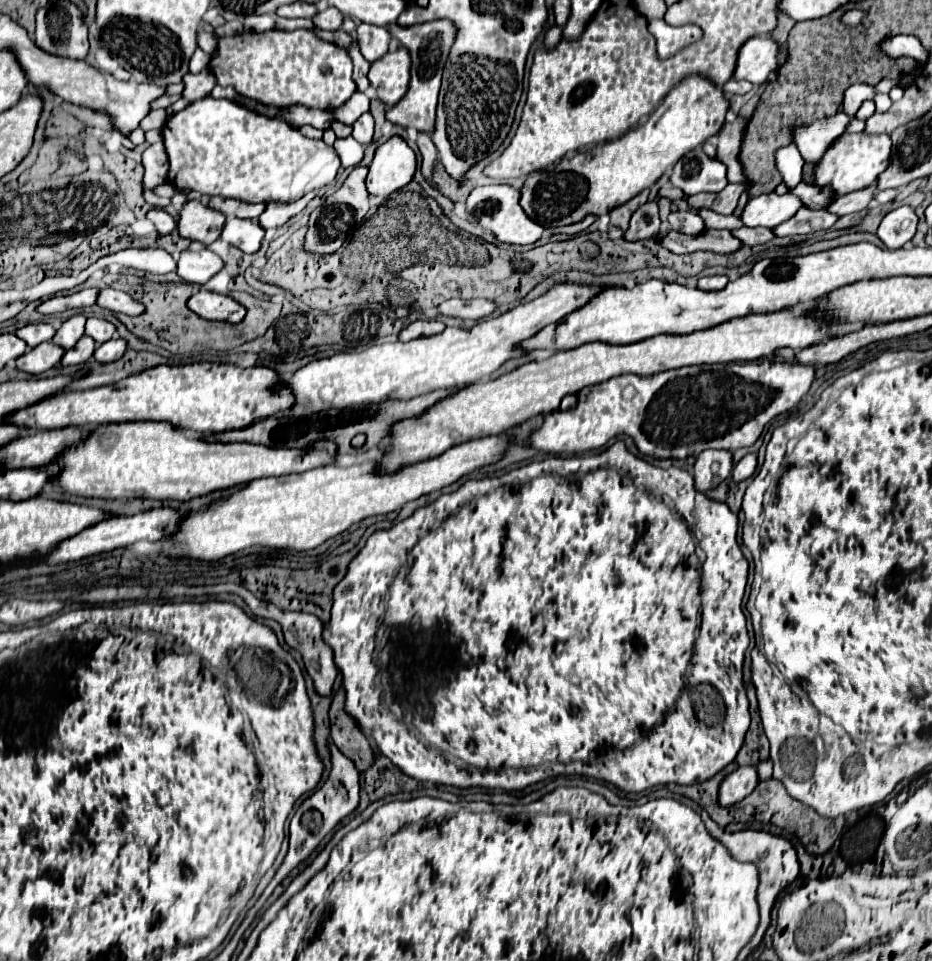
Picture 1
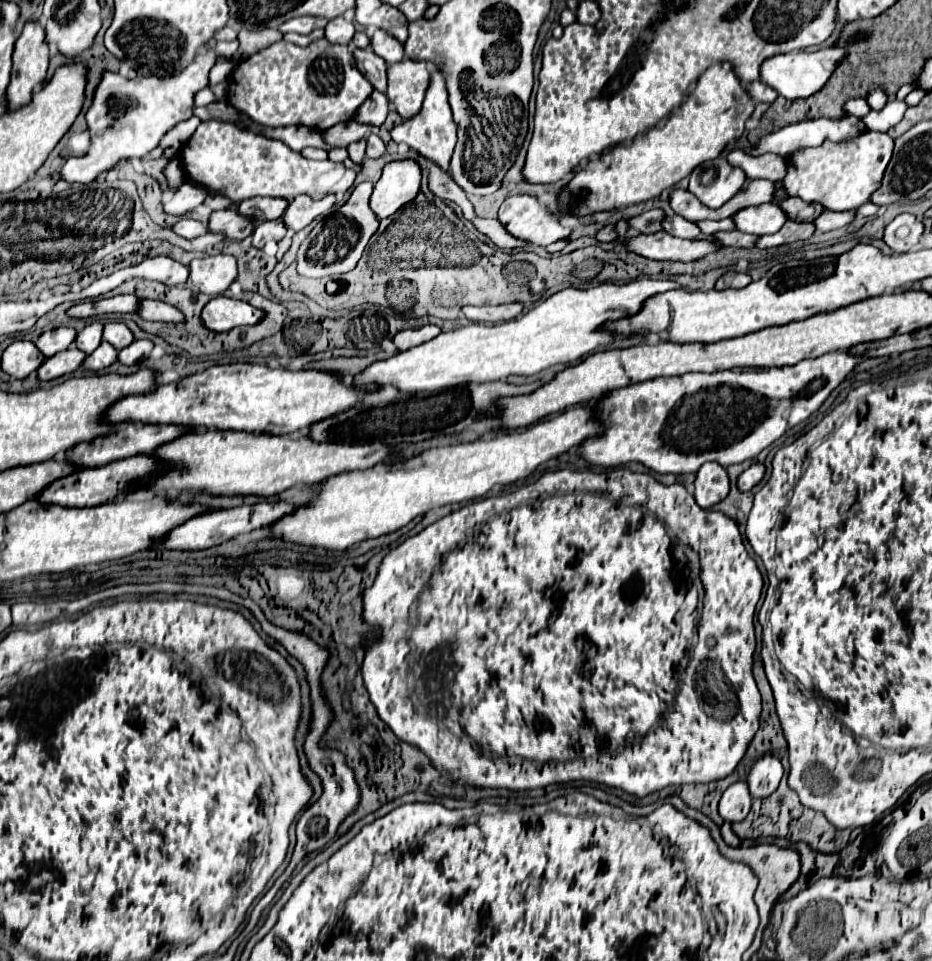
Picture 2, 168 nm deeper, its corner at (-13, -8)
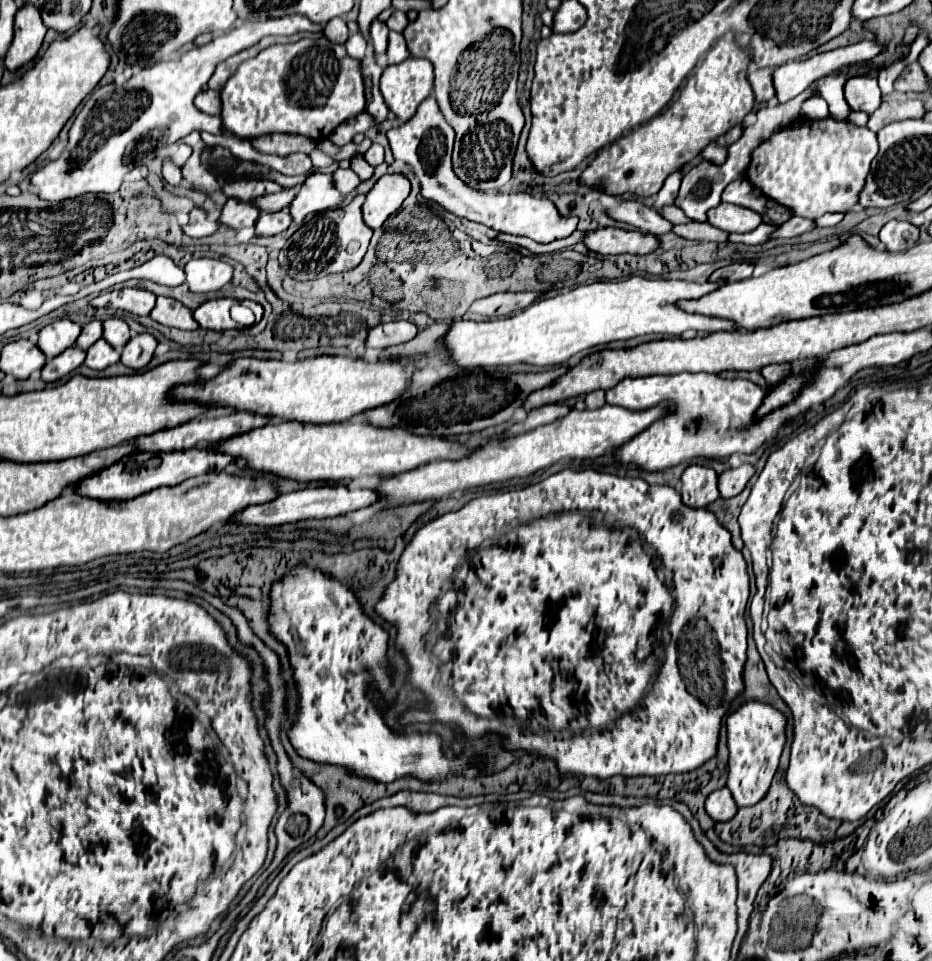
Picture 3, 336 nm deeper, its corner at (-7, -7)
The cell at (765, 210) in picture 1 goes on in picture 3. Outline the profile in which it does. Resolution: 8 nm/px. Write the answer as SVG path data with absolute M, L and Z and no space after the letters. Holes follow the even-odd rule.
M720 203L716 209L708 211L708 223L726 233L746 233L756 229L762 223L762 219L752 209Z

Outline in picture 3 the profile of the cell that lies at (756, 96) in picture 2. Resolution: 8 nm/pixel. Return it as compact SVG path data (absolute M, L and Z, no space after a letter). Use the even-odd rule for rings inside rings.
M752 69L748 79L750 79L750 85L754 89L758 103L766 103L776 97L774 85L772 85L772 69Z

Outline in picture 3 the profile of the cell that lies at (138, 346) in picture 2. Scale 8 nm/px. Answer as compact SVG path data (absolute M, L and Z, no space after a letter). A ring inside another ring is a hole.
M140 333L126 343L120 361L132 369L144 369L152 361L156 345L158 341L152 333Z

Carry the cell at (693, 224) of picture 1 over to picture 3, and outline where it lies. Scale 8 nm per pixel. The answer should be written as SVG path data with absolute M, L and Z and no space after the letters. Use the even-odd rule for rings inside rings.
M622 199L618 201L616 209L608 209L606 211L608 217L612 217L614 221L620 223L628 223L636 229L640 229L642 233L652 233L652 235L662 235L662 233L670 233L672 231L672 223L664 221L664 217L660 217L656 213L656 209L646 207L640 201L632 201L632 199Z

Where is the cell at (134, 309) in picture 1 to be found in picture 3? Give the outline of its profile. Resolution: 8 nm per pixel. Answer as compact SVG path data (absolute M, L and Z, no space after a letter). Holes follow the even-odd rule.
M158 297L156 307L152 309L150 317L166 327L176 327L176 329L198 329L192 311L184 307L180 301L170 299L170 297Z

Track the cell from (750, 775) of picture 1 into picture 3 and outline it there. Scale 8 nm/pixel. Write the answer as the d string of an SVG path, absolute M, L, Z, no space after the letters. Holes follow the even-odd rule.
M726 787L712 791L706 799L706 813L714 821L730 821L736 815L736 811L738 811L738 807Z

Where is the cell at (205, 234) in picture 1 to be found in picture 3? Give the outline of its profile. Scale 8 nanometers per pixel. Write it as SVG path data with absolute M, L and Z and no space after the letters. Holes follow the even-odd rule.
M228 199L228 203L222 209L220 223L228 225L232 229L242 229L242 227L252 227L260 215L260 209L252 205L252 201L244 203L238 199Z

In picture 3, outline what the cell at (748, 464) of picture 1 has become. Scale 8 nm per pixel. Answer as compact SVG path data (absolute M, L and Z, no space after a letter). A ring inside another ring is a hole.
M746 463L742 467L728 469L728 471L720 473L718 475L718 491L720 491L720 497L730 499L734 495L740 495L752 475L754 475L754 467L752 465L746 465Z

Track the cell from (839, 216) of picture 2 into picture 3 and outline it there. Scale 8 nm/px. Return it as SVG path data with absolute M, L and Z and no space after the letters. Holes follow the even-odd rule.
M790 217L786 223L776 227L776 233L772 233L770 239L788 239L788 237L798 237L806 231L814 229L814 221L804 219L804 217Z

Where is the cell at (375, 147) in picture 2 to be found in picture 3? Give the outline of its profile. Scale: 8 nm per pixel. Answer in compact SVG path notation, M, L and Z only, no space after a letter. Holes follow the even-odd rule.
M374 143L374 145L368 149L368 153L364 155L364 159L366 159L372 167L378 167L378 165L384 161L384 149L382 149L382 145Z

